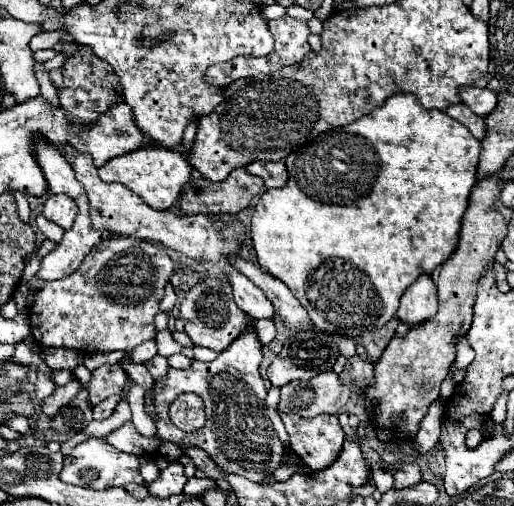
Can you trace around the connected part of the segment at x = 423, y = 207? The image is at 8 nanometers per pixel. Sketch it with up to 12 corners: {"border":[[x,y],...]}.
{"border":[[413,94],[285,158],[251,238],[313,324],[387,324],[479,140]]}

